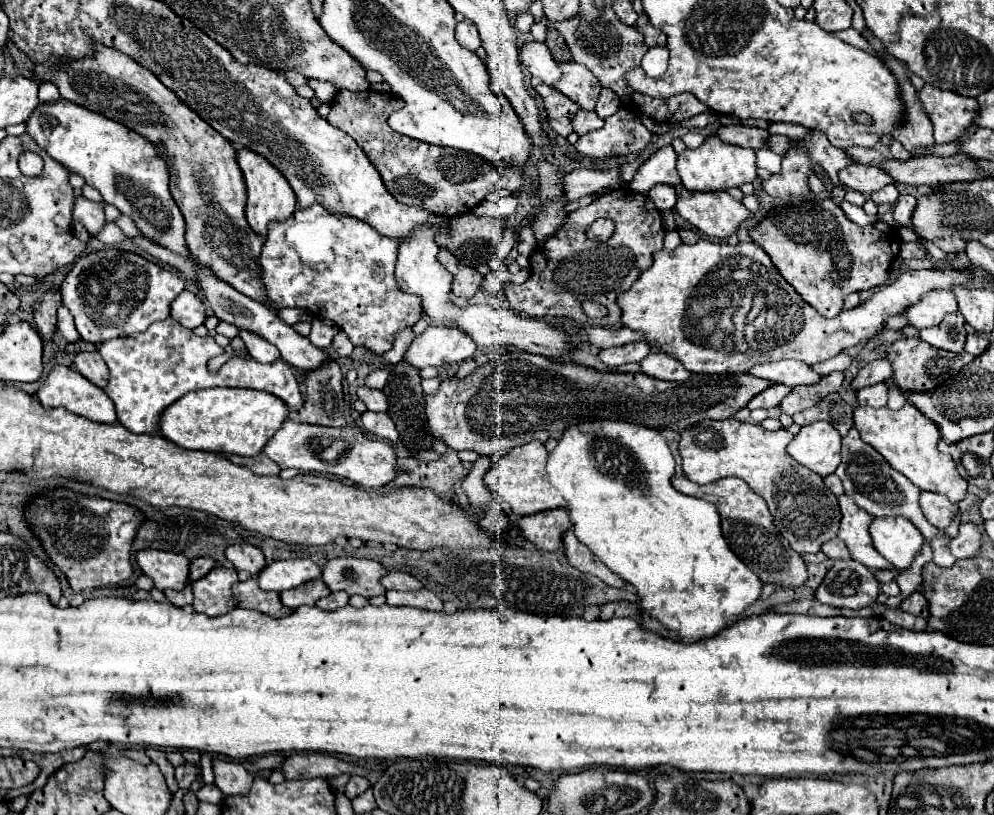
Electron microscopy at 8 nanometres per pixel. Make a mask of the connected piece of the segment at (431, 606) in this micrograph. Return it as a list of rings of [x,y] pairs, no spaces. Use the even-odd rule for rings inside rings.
[[[422,588],[416,592],[398,592],[398,590],[388,590],[386,592],[386,604],[388,606],[412,606],[412,608],[424,608],[424,610],[434,610],[434,612],[442,612],[442,600]]]

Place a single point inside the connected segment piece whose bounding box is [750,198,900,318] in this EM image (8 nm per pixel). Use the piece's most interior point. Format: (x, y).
(815, 247)

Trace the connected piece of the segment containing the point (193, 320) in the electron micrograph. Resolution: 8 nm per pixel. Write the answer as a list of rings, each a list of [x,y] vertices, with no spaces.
[[[184,290],[170,306],[170,316],[174,320],[178,320],[182,326],[186,328],[196,328],[200,324],[204,324],[206,320],[206,308],[202,304],[202,300],[190,292],[190,290]]]

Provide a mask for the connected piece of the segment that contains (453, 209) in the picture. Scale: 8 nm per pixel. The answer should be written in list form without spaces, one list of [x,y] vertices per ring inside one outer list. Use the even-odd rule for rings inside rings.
[[[340,90],[332,100],[332,110],[328,114],[328,122],[332,126],[344,130],[348,136],[352,136],[358,142],[358,146],[364,150],[368,160],[380,172],[388,192],[398,202],[410,206],[422,206],[434,214],[452,218],[470,212],[490,192],[520,190],[520,186],[524,184],[524,174],[520,168],[500,170],[494,164],[470,152],[446,146],[430,146],[426,142],[394,132],[388,126],[388,116],[394,110],[400,110],[402,106],[404,100],[388,92]]]

